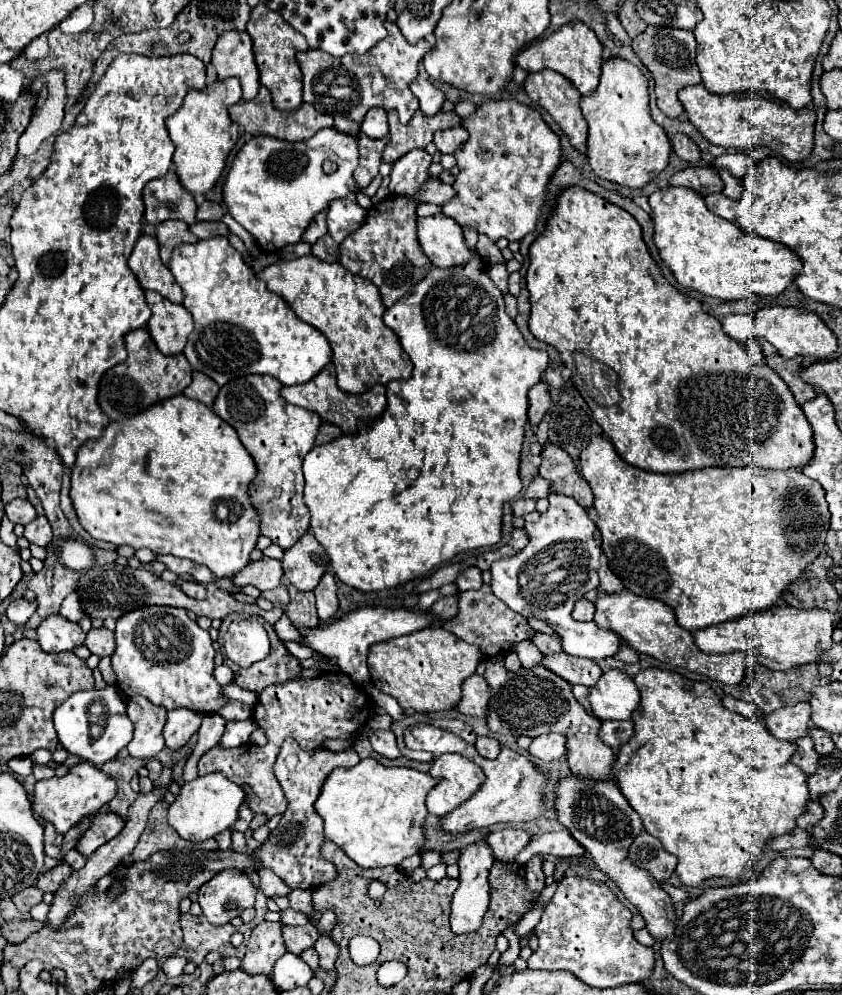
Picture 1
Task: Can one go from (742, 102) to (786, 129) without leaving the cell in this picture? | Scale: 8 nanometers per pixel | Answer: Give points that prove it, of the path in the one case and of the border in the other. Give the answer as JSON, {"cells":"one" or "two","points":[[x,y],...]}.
{"cells":"one","points":[[757,120],[786,130]]}

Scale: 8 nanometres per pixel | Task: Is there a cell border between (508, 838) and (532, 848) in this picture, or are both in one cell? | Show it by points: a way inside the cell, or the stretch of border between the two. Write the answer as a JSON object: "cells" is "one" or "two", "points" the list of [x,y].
{"cells":"two","points":[[514,862],[515,857],[521,852],[521,849],[523,849],[523,847],[528,843],[528,840],[530,840],[530,836]]}

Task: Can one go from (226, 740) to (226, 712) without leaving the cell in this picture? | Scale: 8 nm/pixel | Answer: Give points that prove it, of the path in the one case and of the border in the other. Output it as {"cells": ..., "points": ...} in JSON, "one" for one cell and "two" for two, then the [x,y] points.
{"cells":"two","points":[[229,721],[248,719],[252,716]]}

